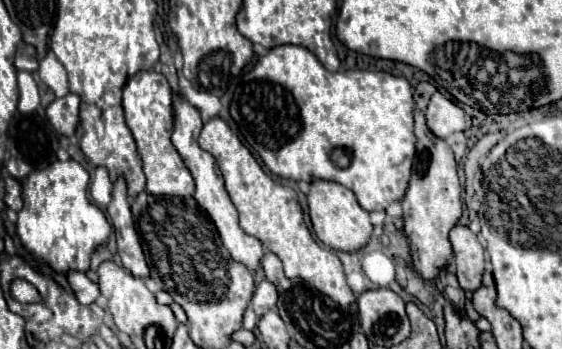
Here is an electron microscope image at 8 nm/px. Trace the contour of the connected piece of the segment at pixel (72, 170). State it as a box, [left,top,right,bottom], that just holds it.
[16,159,112,271]

